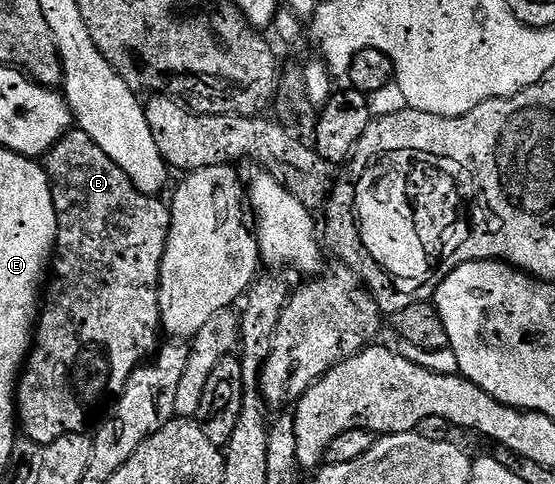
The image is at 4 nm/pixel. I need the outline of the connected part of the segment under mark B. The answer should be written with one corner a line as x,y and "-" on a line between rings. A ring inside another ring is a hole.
70,128
45,154
45,168
51,184
53,207
57,211
55,252
49,266
49,280
45,285
41,312
33,329
31,351
27,354
26,364
24,364
17,382
17,421
21,426
22,436
26,440
36,441
38,445
53,443
57,439
69,436
70,433
86,434
96,424
100,414
122,393
131,372
138,369
156,352
161,341
159,319
161,259
167,250
167,240
171,230
171,210
168,202
150,193
139,193
137,187
133,187
129,175
125,175
125,171
121,171
121,167
117,167
117,163
113,163
113,159
109,159
109,155
105,155
105,151
101,151
101,147
97,147
97,143
93,143
93,139
89,139
89,135
84,129

